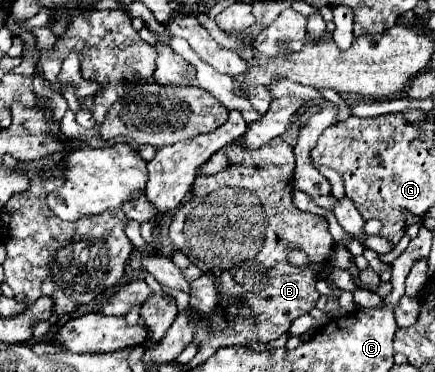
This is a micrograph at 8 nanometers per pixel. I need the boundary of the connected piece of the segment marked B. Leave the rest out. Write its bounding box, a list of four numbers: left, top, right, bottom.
[169,137,333,347]

